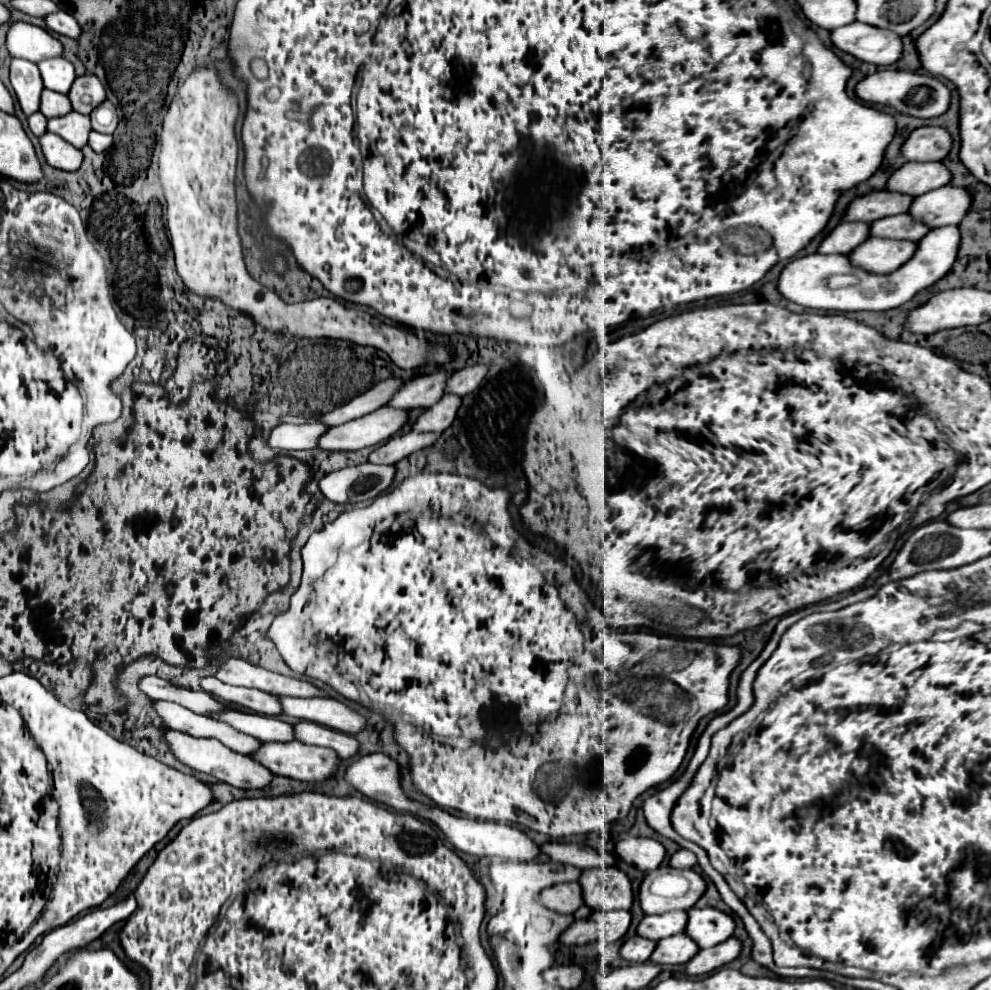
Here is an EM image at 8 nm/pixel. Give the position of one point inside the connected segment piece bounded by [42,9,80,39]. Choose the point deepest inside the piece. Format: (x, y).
(61, 22)

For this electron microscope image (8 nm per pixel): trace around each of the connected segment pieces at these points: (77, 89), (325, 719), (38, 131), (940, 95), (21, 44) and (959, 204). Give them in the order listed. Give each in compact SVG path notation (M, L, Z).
M82 75L82 77L76 77L76 81L72 83L68 97L74 111L88 115L94 107L98 107L106 99L106 91L98 81L98 77Z
M278 697L282 705L282 713L314 721L324 727L342 731L342 733L358 733L364 727L364 717L360 717L356 711L348 709L344 703L328 697L310 697L310 699L298 699L298 697Z
M32 113L30 117L28 117L28 127L30 127L30 131L36 135L36 137L40 137L42 133L46 133L46 117L42 115L42 113Z
M884 69L884 71L870 73L856 85L854 91L864 103L870 103L876 107L890 107L904 115L922 117L922 119L938 117L950 105L950 91L942 81L938 81L936 77L930 77L930 75L918 75L918 73L910 73L910 71Z
M22 21L10 25L6 47L12 57L22 57L32 63L62 55L62 45L58 39L54 39L46 29Z
M946 185L914 197L908 215L932 229L944 225L958 225L968 207L970 193L966 193L966 189L954 189L952 185Z

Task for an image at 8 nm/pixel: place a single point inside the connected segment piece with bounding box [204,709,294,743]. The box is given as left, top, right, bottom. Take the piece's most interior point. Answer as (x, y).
(264, 728)

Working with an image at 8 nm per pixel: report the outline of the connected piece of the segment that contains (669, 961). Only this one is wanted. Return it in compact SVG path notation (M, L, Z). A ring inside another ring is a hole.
M678 933L678 935L658 941L648 961L658 963L658 965L678 965L678 963L690 961L690 957L694 957L696 951L698 947L694 945L694 941L686 937L684 933Z

